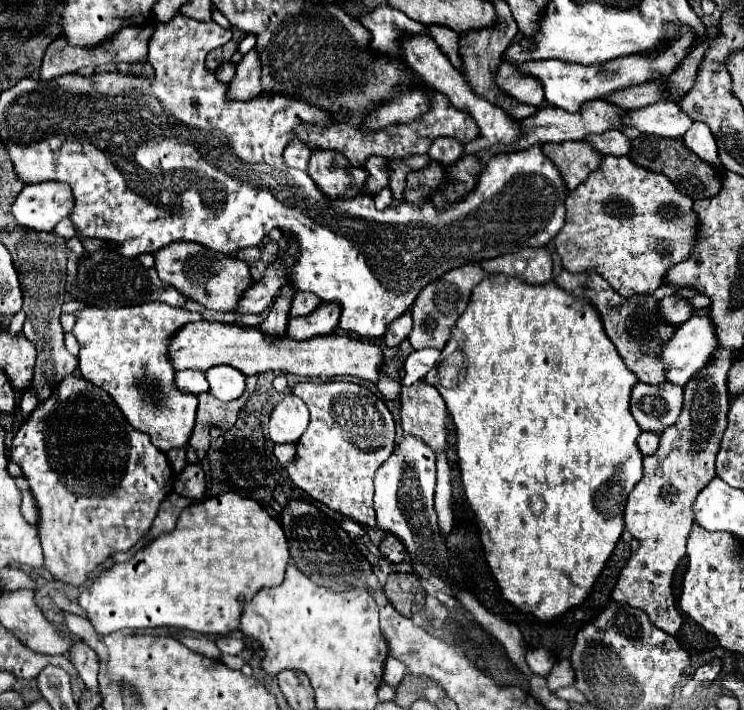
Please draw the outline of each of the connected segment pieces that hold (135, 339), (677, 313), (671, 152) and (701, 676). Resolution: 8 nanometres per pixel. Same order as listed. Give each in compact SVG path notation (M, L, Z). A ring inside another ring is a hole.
M155 301L119 309L85 307L73 315L77 317L73 335L79 341L81 377L105 389L125 419L135 429L147 433L151 443L163 453L187 445L195 425L197 395L177 389L175 369L167 359L167 351L169 339L183 325L203 319L201 313Z
M671 295L659 301L659 317L673 327L681 325L681 321L687 321L691 317L691 311L693 309L687 303L687 299L681 299L681 297Z
M641 135L631 141L631 151L627 155L635 165L649 169L653 173L661 173L673 181L677 191L691 199L705 199L715 197L721 189L721 177L707 161L701 161L691 149L685 149L681 139L665 139L665 137L649 137Z
M711 659L709 663L705 663L705 665L701 665L697 671L695 671L695 679L699 681L699 683L703 683L703 681L715 681L719 675L721 675L721 667L723 667L723 661L721 659Z

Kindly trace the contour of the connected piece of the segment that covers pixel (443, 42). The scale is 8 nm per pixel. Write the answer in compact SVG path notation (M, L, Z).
M431 25L429 29L429 37L435 39L435 43L441 47L441 51L447 55L447 59L461 71L461 57L459 57L459 35L449 29L449 27L441 27L441 25Z

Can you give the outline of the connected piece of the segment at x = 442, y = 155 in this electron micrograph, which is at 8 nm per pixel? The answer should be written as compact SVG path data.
M441 137L437 139L433 145L431 145L431 161L447 167L447 165L453 165L463 153L463 147L459 141L451 141L449 137Z

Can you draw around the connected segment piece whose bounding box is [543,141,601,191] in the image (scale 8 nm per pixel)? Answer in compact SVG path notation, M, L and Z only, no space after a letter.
M563 141L561 145L543 145L543 153L559 169L569 191L581 185L601 161L601 155L585 141Z

